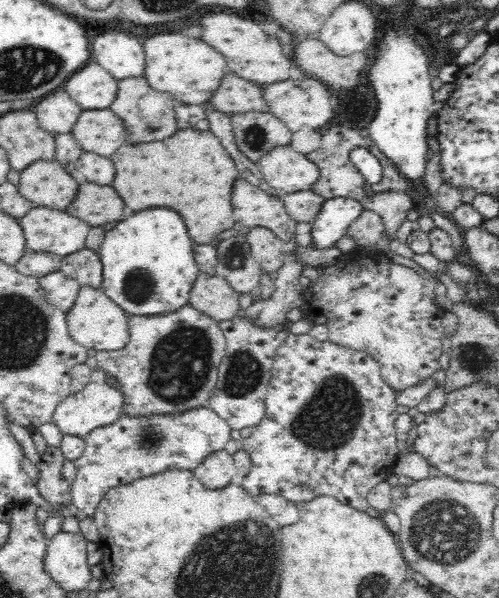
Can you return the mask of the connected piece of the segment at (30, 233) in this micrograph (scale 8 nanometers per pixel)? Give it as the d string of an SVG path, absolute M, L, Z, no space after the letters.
M34 206L27 215L18 218L18 222L23 228L28 252L48 252L60 258L86 249L85 239L91 227L87 222L69 214L68 211L43 206Z

